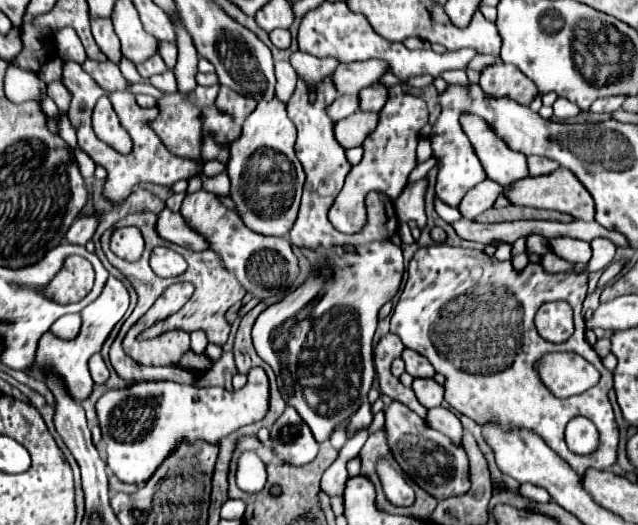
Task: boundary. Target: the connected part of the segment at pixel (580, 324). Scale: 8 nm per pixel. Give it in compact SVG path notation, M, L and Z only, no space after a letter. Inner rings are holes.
M429 245L421 247L409 263L407 285L391 313L391 331L401 337L407 349L419 351L437 373L445 375L445 401L453 409L471 417L477 425L495 423L507 431L529 429L579 475L585 475L587 469L609 469L617 461L619 445L619 427L609 403L613 373L604 367L595 349L585 341L585 321L581 317L585 297L585 273L551 275L545 273L539 263L529 263L523 271L517 271L511 261L499 261L479 249ZM555 299L565 299L575 311L575 333L561 345L543 341L533 323L535 311ZM547 349L579 353L599 371L599 383L567 399L545 391L535 363ZM579 415L593 421L601 435L601 447L595 455L573 455L565 445L565 425Z

